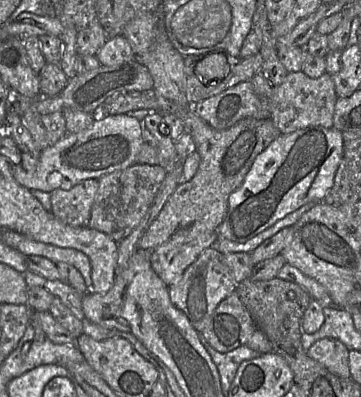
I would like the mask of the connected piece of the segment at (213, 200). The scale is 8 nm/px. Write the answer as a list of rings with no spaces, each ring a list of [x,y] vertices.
[[[153,89],[115,92],[99,106],[99,113],[101,115],[116,115],[137,109],[147,109],[150,112],[169,113],[176,116],[183,123],[185,131],[191,134],[196,145],[196,151],[200,155],[200,164],[196,174],[188,182],[176,187],[158,216],[140,239],[138,248],[142,250],[153,251],[167,242],[188,243],[205,232],[217,231],[227,214],[230,194],[241,186],[256,157],[281,135],[279,129],[270,119],[245,118],[228,129],[216,130],[195,113],[193,105],[181,105],[157,94]]]

